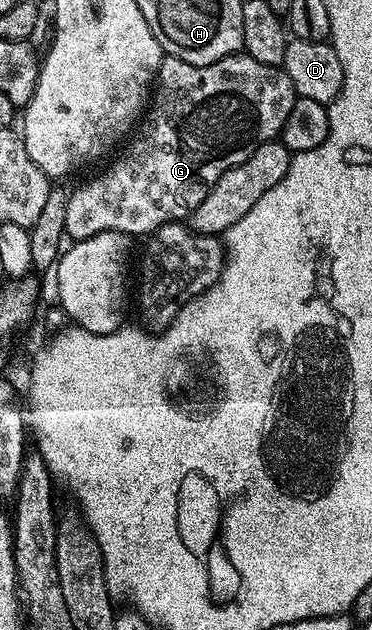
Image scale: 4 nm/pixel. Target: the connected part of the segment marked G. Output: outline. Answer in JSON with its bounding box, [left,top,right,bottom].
[63,52,299,240]

